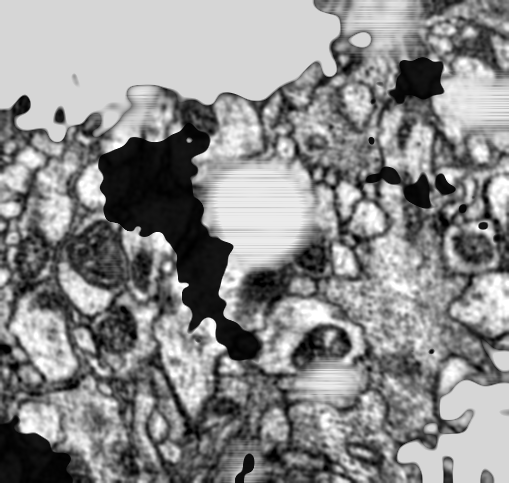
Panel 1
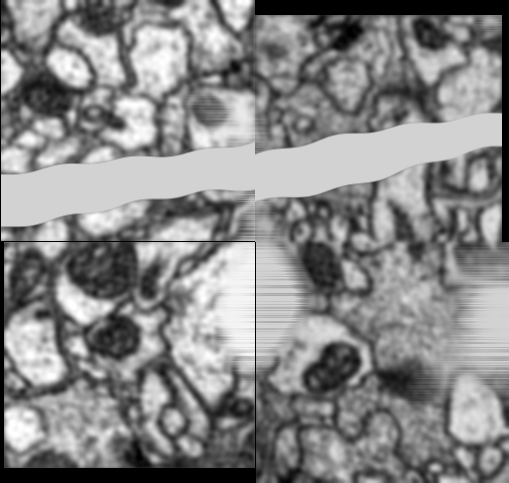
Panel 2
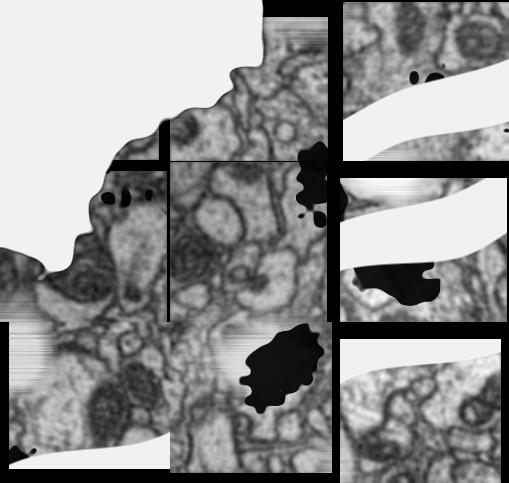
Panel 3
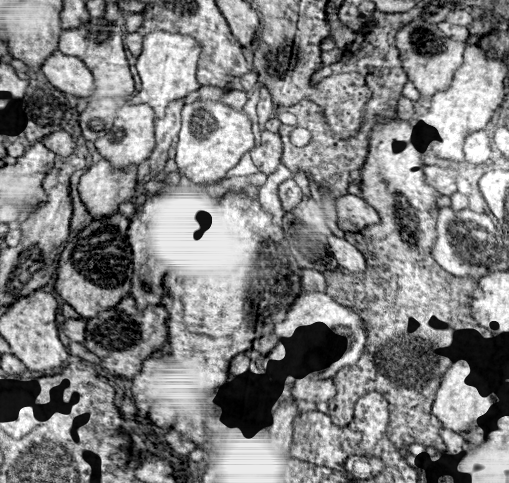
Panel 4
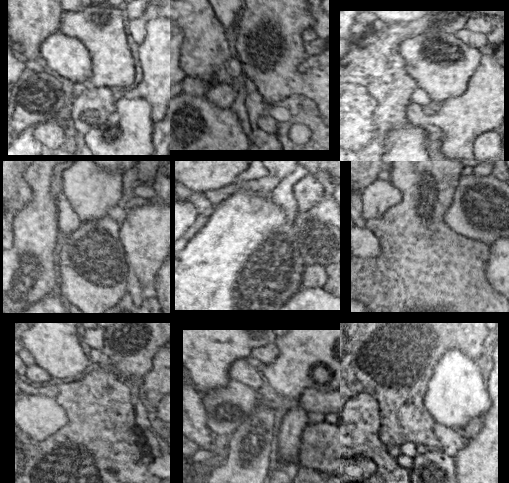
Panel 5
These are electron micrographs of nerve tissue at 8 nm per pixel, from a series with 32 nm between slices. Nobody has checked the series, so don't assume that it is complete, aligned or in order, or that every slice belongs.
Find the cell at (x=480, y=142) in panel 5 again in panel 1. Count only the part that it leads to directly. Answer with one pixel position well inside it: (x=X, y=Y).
(x=480, y=150)

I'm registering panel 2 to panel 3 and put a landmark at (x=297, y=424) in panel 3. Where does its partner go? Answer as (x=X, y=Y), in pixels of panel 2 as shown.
(x=487, y=174)

